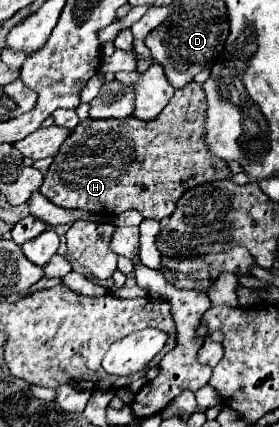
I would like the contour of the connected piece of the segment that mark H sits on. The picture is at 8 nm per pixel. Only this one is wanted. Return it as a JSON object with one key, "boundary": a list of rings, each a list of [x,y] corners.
{"boundary":[[[199,83],[185,85],[175,91],[171,103],[155,121],[141,121],[137,117],[127,119],[85,119],[81,121],[67,141],[61,145],[49,175],[41,185],[41,193],[55,205],[67,209],[83,209],[91,213],[119,215],[129,209],[137,209],[145,219],[167,219],[171,217],[179,197],[197,185],[209,181],[231,179],[233,173],[227,161],[215,157],[205,145],[205,91]]]}

